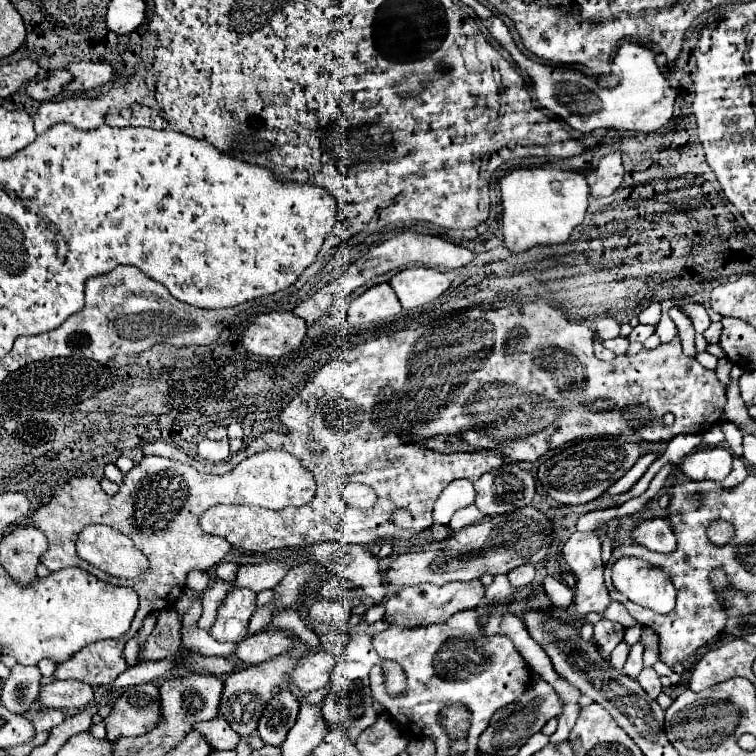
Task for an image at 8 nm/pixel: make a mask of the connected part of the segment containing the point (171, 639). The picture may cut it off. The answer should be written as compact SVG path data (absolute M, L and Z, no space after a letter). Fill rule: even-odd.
M175 608L161 610L153 632L147 636L143 648L139 650L139 662L161 660L175 654L181 646L181 620Z

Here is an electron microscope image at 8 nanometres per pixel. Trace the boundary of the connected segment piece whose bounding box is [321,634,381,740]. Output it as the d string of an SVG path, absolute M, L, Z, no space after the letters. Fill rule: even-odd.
M353 634L349 644L347 644L345 658L335 666L335 670L331 674L329 694L327 694L325 702L321 704L325 720L329 724L347 726L351 738L355 738L355 740L365 728L369 728L377 720L377 714L375 714L373 704L371 704L373 698L371 698L371 690L369 690L369 670L371 670L371 666L375 666L379 662L381 662L381 658L377 656L377 652L371 646L371 636Z

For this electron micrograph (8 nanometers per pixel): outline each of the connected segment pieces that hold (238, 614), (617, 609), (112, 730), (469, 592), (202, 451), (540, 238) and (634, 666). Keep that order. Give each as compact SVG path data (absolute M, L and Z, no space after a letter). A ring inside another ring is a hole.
M233 588L227 592L225 600L217 610L217 618L209 634L217 642L241 642L247 636L249 618L253 614L255 592L247 588Z
M611 600L611 604L609 604L609 606L605 608L605 612L601 612L601 614L587 614L585 620L591 622L591 624L595 624L595 622L599 622L599 620L613 620L613 622L623 624L625 628L635 622L635 620L631 618L631 614L627 612L627 608L625 608L621 602L617 602L617 600Z
M151 682L131 686L115 700L111 714L105 718L107 740L115 742L121 736L147 734L161 722L159 688Z
M471 580L471 582L453 582L447 586L433 586L433 584L419 584L419 586L409 586L405 588L399 596L391 598L385 608L385 620L391 624L405 624L405 626L419 626L419 624L431 624L439 620L447 620L451 614L477 608L481 598L485 596L485 586L481 580Z
M201 440L199 442L199 456L203 460L209 460L209 462L223 462L231 456L229 452L229 440Z
M517 168L507 172L501 180L503 194L503 236L505 248L513 254L525 252L533 246L563 244L573 228L583 222L589 204L589 186L583 174L565 172L557 168Z
M635 644L633 648L631 648L631 654L629 654L629 660L627 660L627 664L625 664L625 674L629 674L631 678L637 678L639 676L639 672L643 670L643 660L641 660L641 656L643 656L643 650L645 650L645 644Z

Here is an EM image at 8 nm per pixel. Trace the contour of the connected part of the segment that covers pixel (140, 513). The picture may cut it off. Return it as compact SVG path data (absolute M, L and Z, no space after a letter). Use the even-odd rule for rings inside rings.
M267 450L249 456L223 476L197 472L195 468L177 460L145 456L131 472L125 474L123 482L119 484L119 494L115 496L107 496L93 476L75 476L57 486L53 500L37 508L31 516L31 526L37 526L49 540L49 548L43 554L41 564L45 564L49 570L79 566L105 582L131 586L139 594L139 610L133 618L131 628L121 638L99 640L85 646L67 662L57 666L55 678L75 678L91 686L113 684L113 680L127 668L127 662L123 658L125 642L141 628L143 618L157 612L159 608L167 608L169 602L171 606L177 602L189 570L209 570L211 566L219 564L231 550L231 544L227 544L221 536L211 536L201 530L199 516L205 510L215 504L255 504L269 510L283 510L287 506L297 508L311 502L315 488L317 486L311 478L311 472L307 472L295 456L283 450ZM89 524L107 524L119 532L127 532L127 536L139 550L143 550L149 560L145 574L141 574L141 578L125 580L95 570L89 562L83 562L83 558L79 558L75 552L75 542L79 532Z

